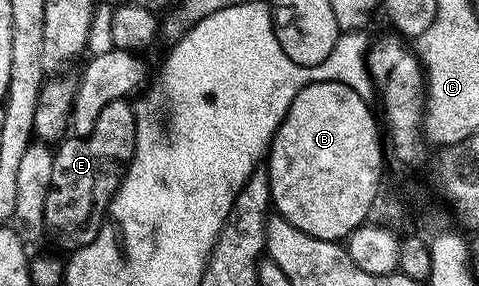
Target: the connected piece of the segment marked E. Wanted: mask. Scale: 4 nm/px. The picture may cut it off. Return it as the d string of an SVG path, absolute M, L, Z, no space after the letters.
M129 99L108 102L100 110L92 134L63 139L53 149L52 182L48 186L48 202L44 202L44 232L56 247L63 248L63 253L80 250L96 238L110 199L134 157L138 118L135 105L130 103Z

